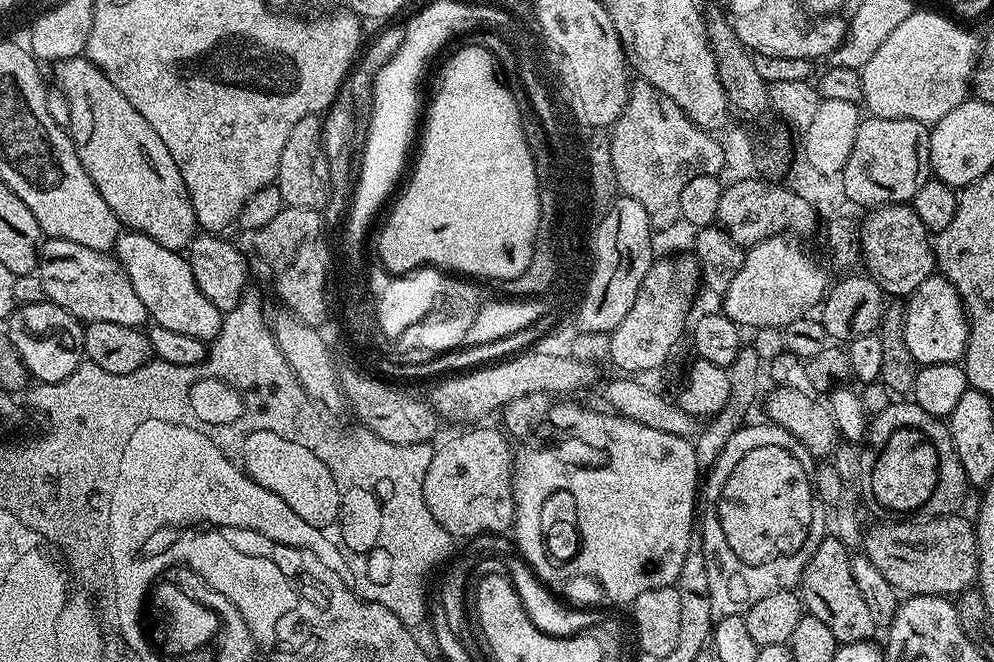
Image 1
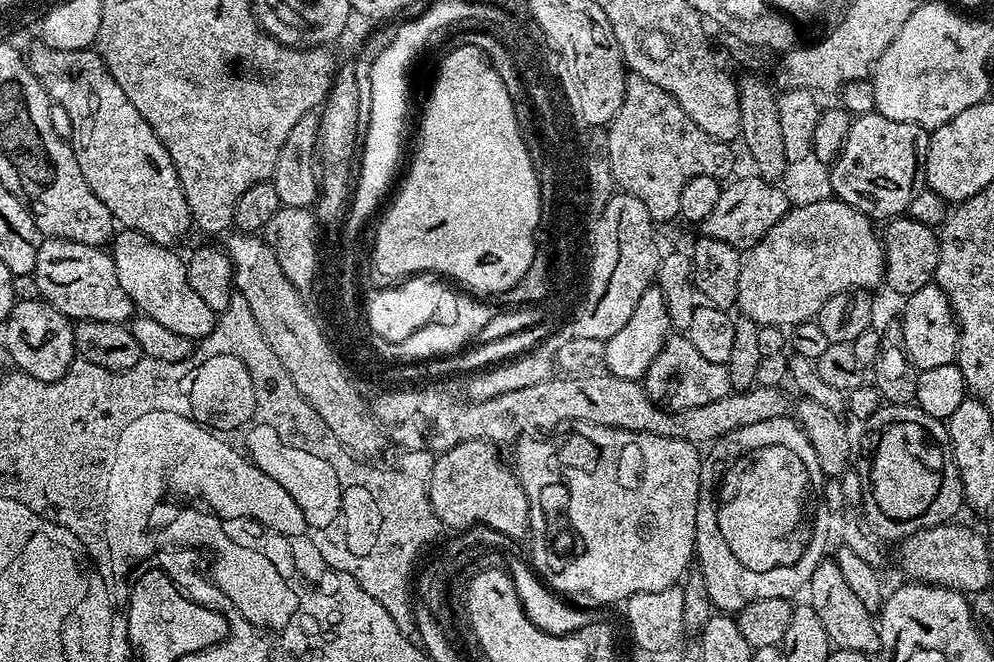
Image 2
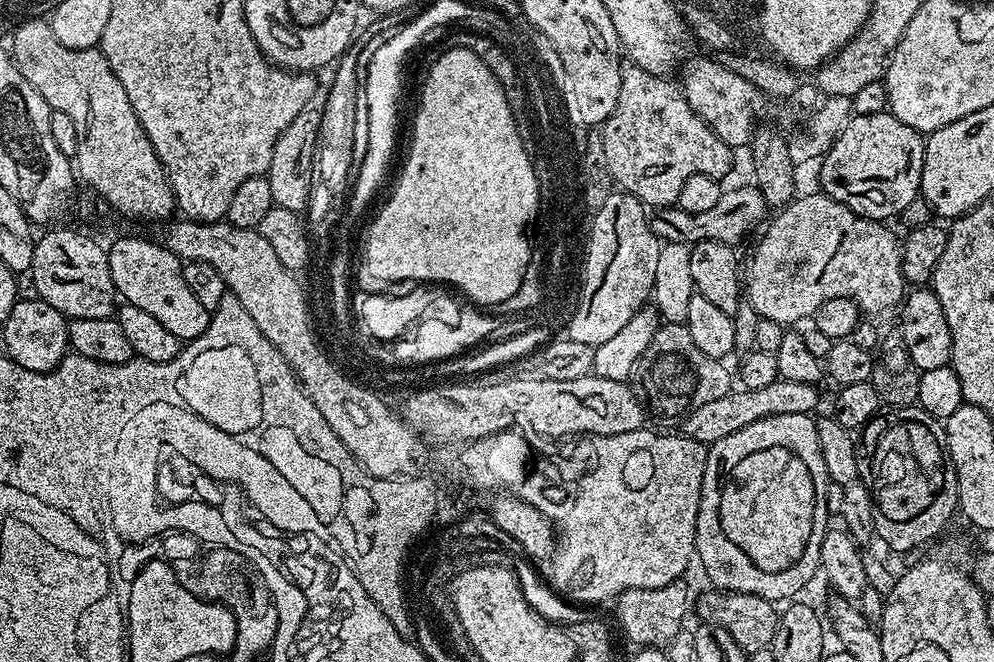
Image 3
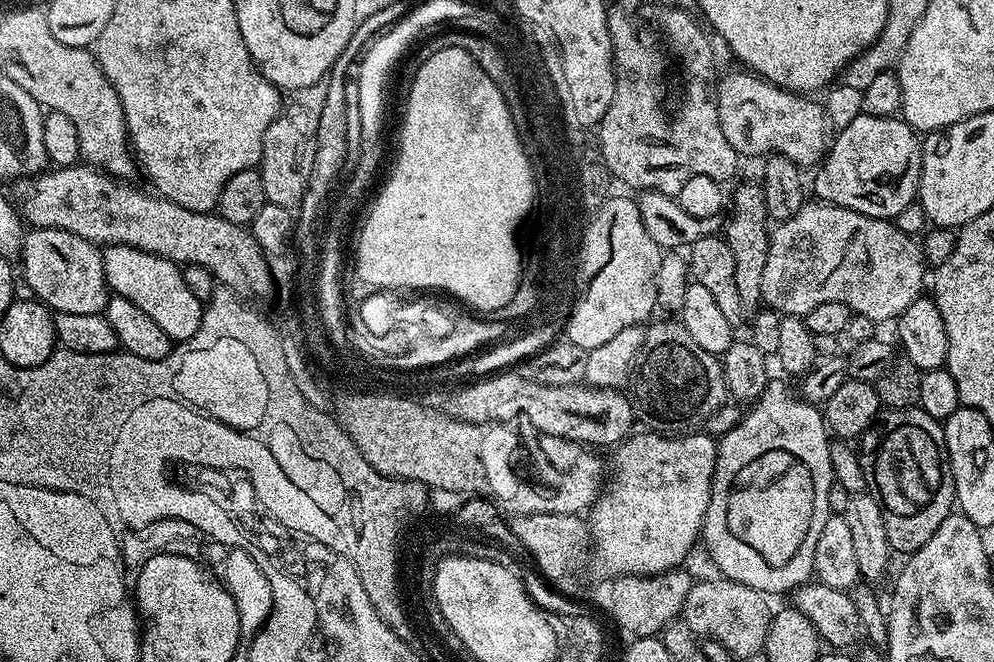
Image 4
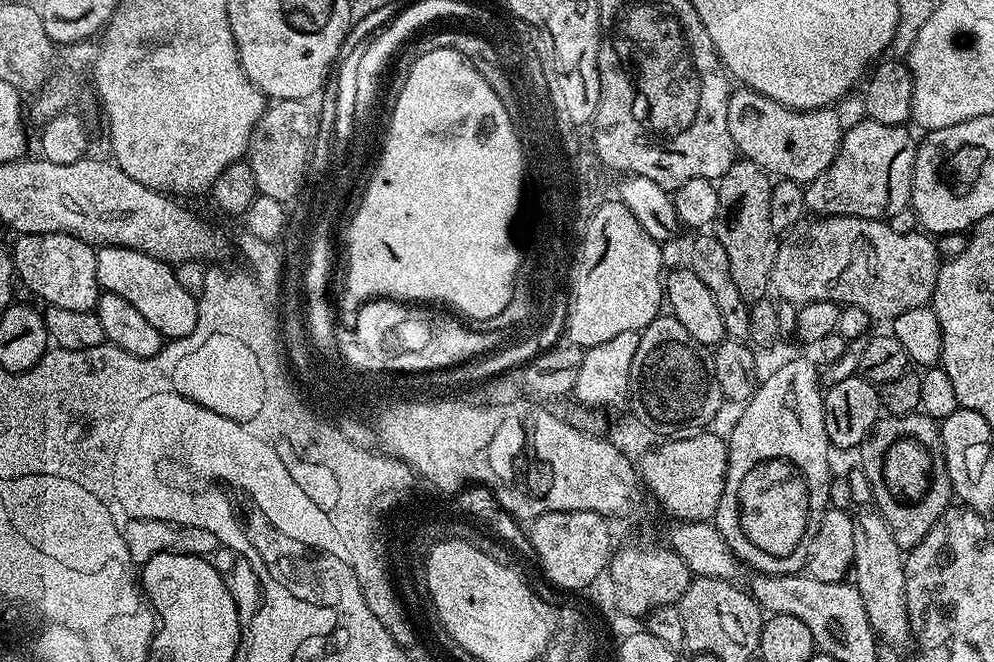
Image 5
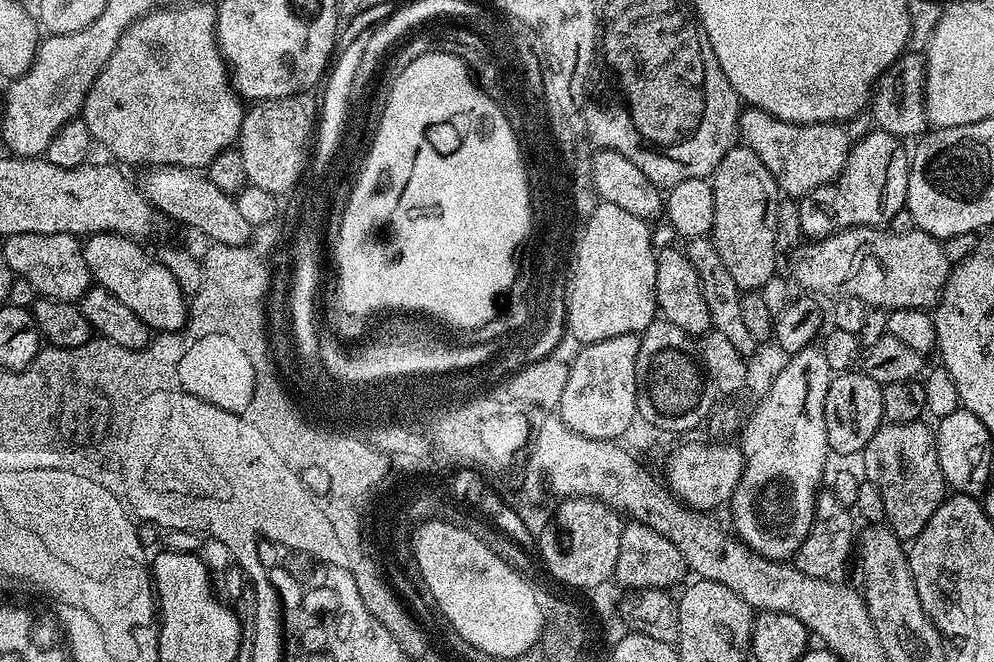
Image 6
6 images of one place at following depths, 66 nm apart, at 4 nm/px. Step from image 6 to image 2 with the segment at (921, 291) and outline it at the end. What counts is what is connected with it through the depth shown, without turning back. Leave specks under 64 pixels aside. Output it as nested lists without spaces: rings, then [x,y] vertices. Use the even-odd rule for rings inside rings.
[[[835,198],[789,207],[783,218],[765,236],[759,237],[743,257],[736,295],[739,315],[759,326],[774,328],[807,324],[834,294],[851,288],[873,290],[878,287],[885,279],[886,265],[882,236],[875,227],[877,225],[866,214]]]

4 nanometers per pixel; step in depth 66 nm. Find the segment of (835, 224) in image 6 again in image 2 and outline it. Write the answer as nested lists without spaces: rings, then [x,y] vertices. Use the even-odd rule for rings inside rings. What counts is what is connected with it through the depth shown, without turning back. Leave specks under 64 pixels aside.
[[[875,110],[864,116],[855,117],[851,122],[853,124],[849,126],[848,133],[844,136],[844,145],[841,146],[836,161],[830,164],[827,183],[830,185],[831,195],[854,206],[876,222],[884,222],[907,213],[924,175],[929,133],[920,124],[894,122],[894,118],[886,118]]]

